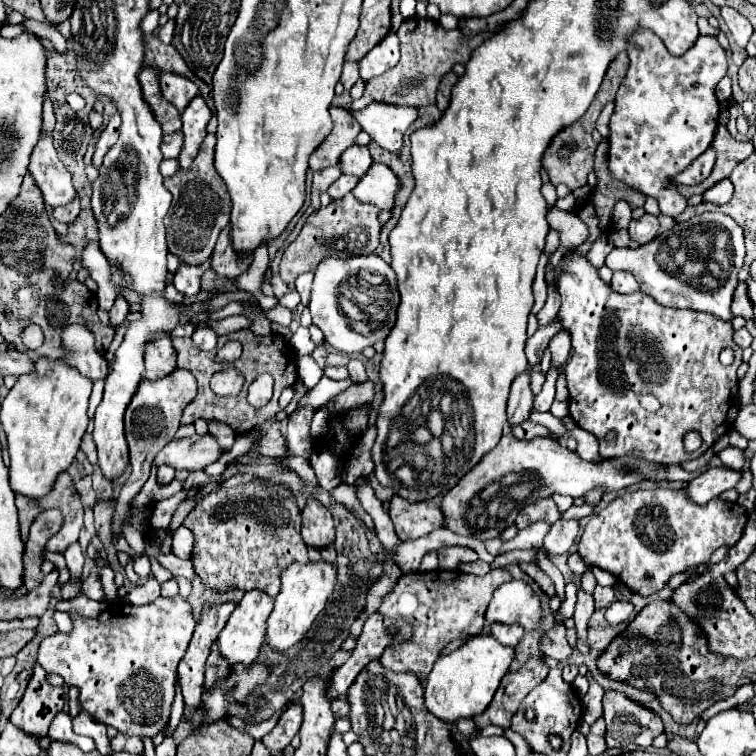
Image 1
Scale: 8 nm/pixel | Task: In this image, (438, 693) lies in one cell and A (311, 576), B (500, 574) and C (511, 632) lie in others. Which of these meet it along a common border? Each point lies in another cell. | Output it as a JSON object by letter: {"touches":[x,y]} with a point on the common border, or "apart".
{"A":"apart","B":{"touches":[432,668]},"C":{"touches":[501,642]}}

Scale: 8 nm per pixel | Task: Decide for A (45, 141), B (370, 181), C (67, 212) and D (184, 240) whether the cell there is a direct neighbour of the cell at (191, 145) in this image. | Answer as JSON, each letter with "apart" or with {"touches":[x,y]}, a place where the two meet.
{"A":"apart","B":"apart","C":"apart","D":{"touches":[196,154]}}

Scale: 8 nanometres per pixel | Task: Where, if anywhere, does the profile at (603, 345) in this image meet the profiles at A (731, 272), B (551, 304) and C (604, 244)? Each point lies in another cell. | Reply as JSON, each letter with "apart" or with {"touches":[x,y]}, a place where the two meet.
{"A":{"touches":[683,308]},"B":{"touches":[560,300]},"C":{"touches":[590,264]}}

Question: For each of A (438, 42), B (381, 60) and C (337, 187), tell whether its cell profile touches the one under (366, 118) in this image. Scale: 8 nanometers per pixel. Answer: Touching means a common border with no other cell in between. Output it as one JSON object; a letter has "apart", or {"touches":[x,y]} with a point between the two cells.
{"A":{"touches":[384,102]},"B":"apart","C":"apart"}

